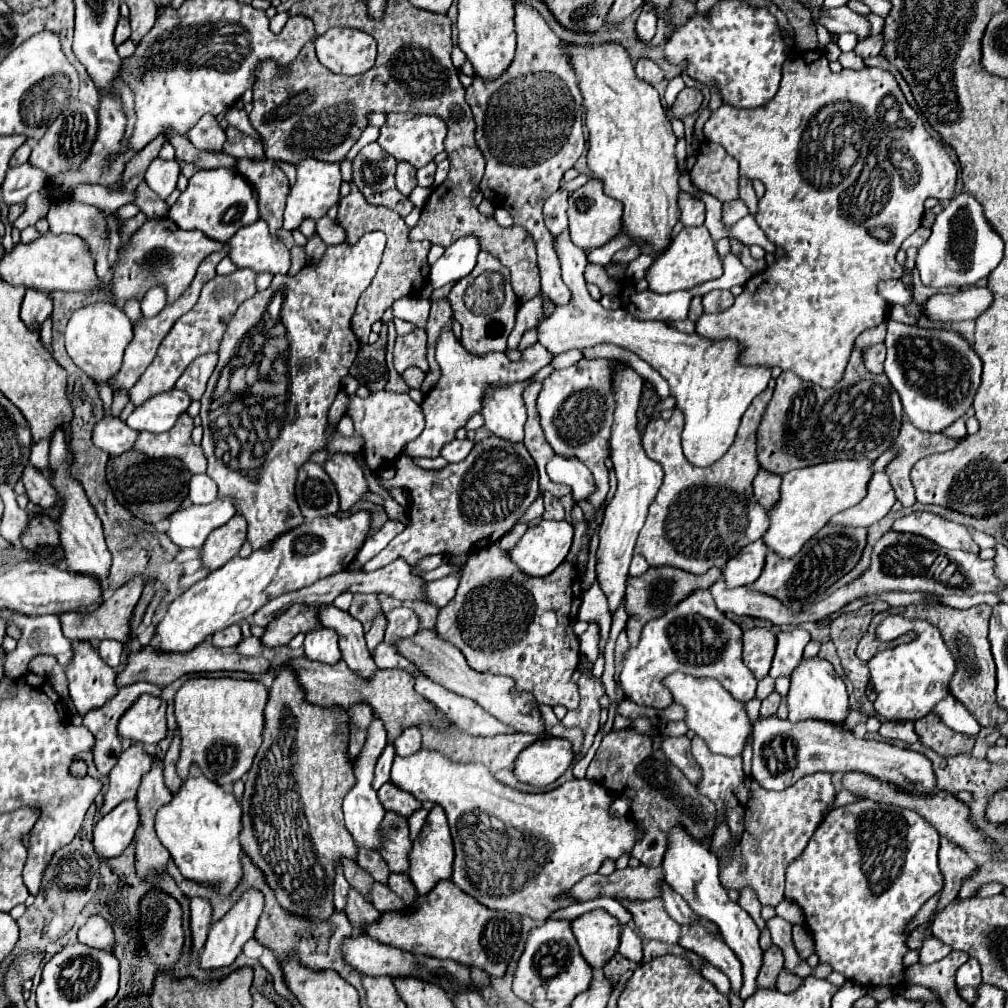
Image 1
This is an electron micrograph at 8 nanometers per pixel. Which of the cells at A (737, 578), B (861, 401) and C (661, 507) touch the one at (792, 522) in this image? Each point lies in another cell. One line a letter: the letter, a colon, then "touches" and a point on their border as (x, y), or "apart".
A: touches (765, 543)
B: touches (829, 461)
C: touches (769, 523)

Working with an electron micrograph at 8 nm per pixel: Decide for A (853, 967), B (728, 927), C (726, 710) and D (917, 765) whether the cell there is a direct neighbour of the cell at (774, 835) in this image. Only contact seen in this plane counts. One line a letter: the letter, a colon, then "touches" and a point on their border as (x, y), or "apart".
A: touches (801, 853)
B: touches (719, 871)
C: touches (714, 752)
D: touches (788, 786)

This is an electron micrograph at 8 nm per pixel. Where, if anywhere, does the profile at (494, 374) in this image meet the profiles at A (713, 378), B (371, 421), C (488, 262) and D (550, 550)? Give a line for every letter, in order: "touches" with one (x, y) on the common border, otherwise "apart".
A: touches (546, 349)
B: touches (421, 431)
C: touches (477, 355)
D: apart

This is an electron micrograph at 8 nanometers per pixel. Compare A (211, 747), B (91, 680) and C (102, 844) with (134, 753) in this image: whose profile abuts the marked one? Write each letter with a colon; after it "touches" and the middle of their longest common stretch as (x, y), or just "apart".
A: apart
B: apart
C: touches (118, 804)

